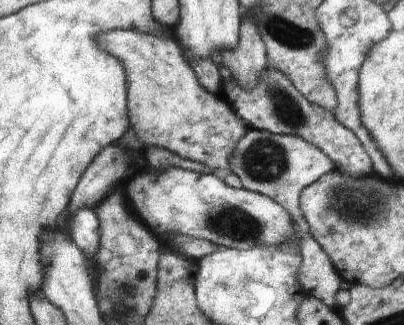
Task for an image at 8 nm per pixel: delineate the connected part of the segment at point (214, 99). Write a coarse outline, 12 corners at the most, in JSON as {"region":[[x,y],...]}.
{"region":[[99,33],[140,142],[230,173],[250,127],[163,33]]}

